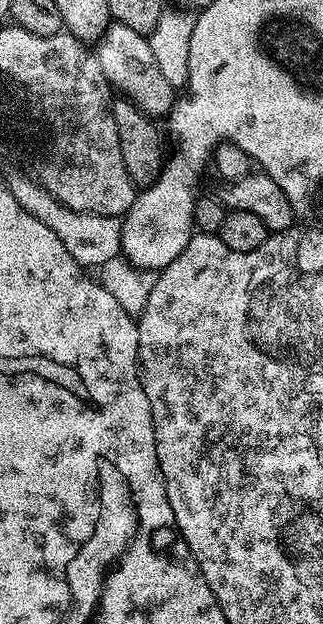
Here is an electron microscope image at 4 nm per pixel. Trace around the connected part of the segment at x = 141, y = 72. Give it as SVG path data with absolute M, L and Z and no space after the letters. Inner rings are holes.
M109 23L100 39L95 41L94 51L102 66L102 74L109 85L121 88L133 103L153 118L167 117L174 103L174 89L162 76L154 60L153 51L148 45L148 36L143 32L130 30L130 26ZM173 95L173 96L172 96Z

